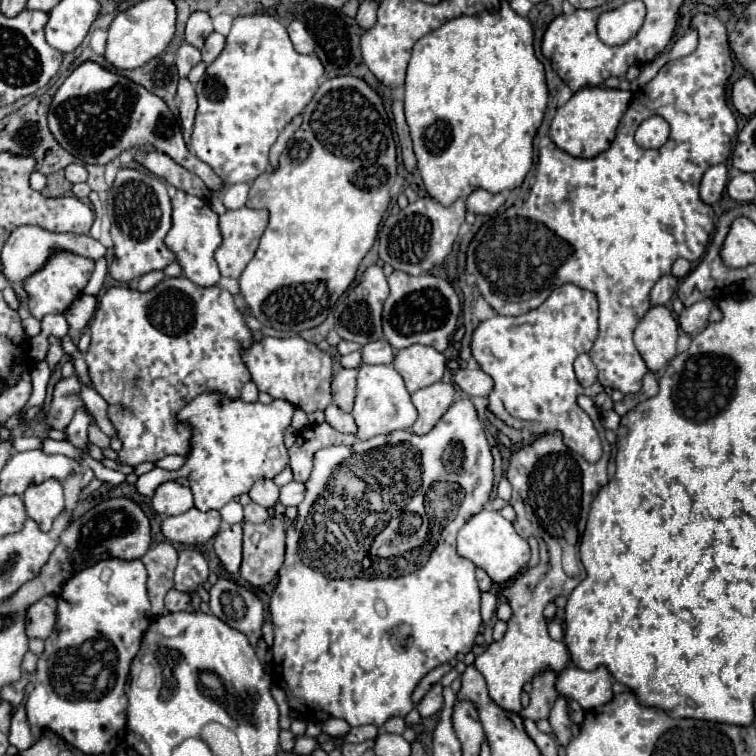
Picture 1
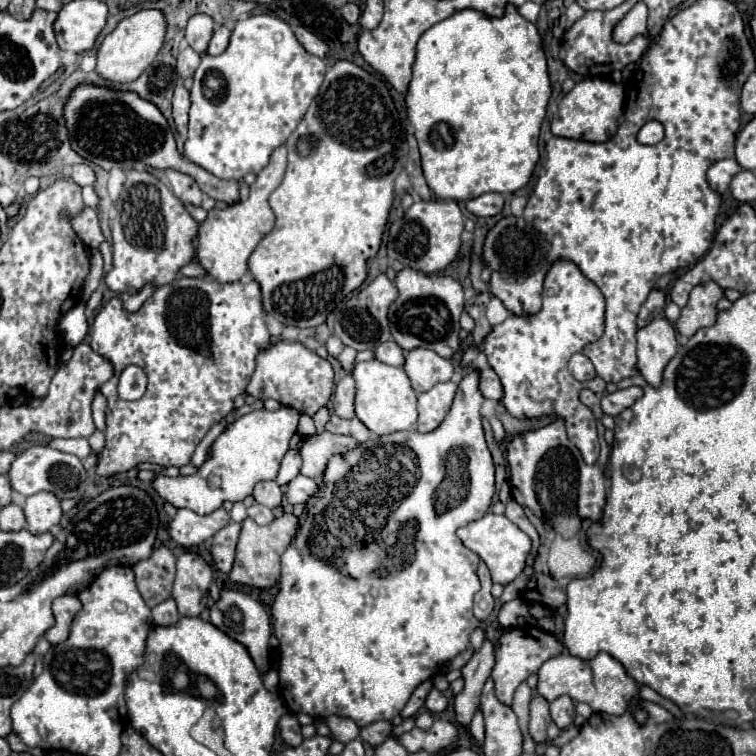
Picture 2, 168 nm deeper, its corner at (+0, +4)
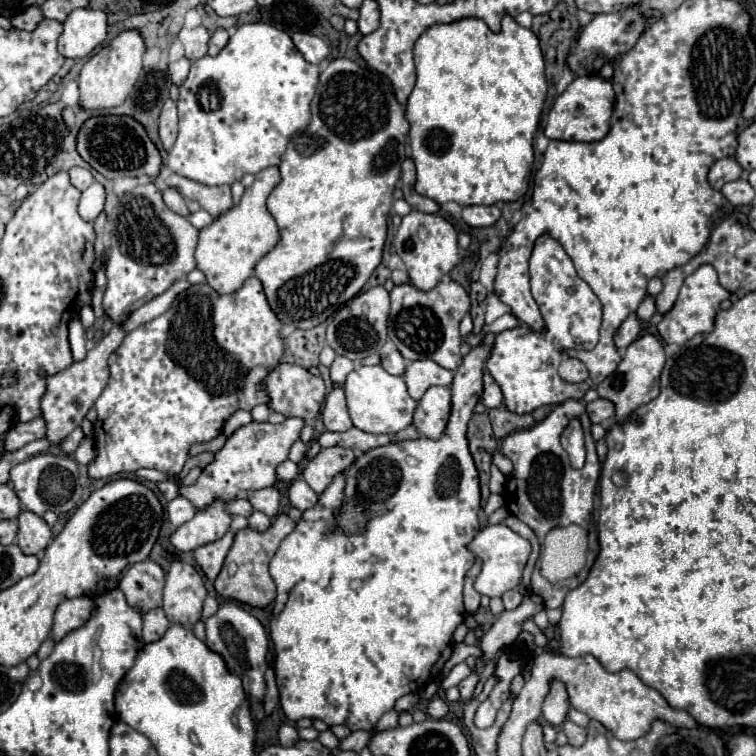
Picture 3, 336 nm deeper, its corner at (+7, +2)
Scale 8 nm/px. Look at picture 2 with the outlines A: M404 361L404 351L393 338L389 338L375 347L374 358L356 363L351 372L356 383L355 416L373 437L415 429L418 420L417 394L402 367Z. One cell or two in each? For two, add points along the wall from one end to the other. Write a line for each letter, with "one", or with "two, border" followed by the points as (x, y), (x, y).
A: two, border (374, 358), (393, 366), (401, 366)

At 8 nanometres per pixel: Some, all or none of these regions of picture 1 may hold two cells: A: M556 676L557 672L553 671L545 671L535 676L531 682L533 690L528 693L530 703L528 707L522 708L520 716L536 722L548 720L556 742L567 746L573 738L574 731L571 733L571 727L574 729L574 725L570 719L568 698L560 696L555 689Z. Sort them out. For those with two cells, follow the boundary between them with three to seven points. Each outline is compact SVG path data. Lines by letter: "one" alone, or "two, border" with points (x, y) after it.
A: two, border (560, 696), (552, 704), (548, 719)

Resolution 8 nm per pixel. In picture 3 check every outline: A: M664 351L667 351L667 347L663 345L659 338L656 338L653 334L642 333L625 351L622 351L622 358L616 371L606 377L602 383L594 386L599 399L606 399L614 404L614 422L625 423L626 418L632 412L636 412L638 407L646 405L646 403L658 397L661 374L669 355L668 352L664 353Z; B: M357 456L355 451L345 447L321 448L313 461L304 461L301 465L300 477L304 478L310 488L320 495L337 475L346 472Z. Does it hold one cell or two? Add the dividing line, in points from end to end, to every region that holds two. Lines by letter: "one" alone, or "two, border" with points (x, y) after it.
A: one
B: one

